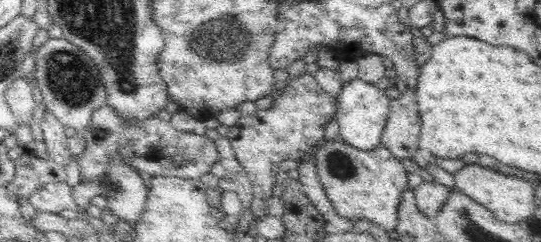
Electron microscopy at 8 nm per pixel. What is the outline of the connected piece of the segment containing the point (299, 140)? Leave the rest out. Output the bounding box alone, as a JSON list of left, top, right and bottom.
[226,73,336,219]

